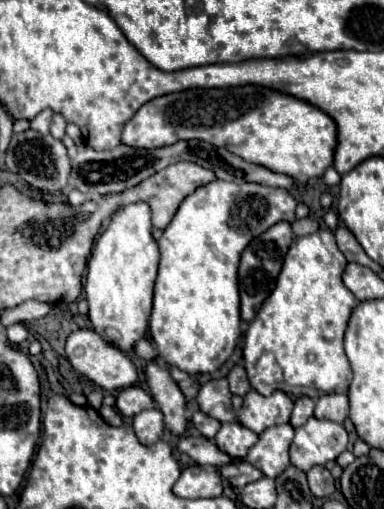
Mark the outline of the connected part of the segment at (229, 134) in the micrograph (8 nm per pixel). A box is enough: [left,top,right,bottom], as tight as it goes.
[122,84,336,184]

